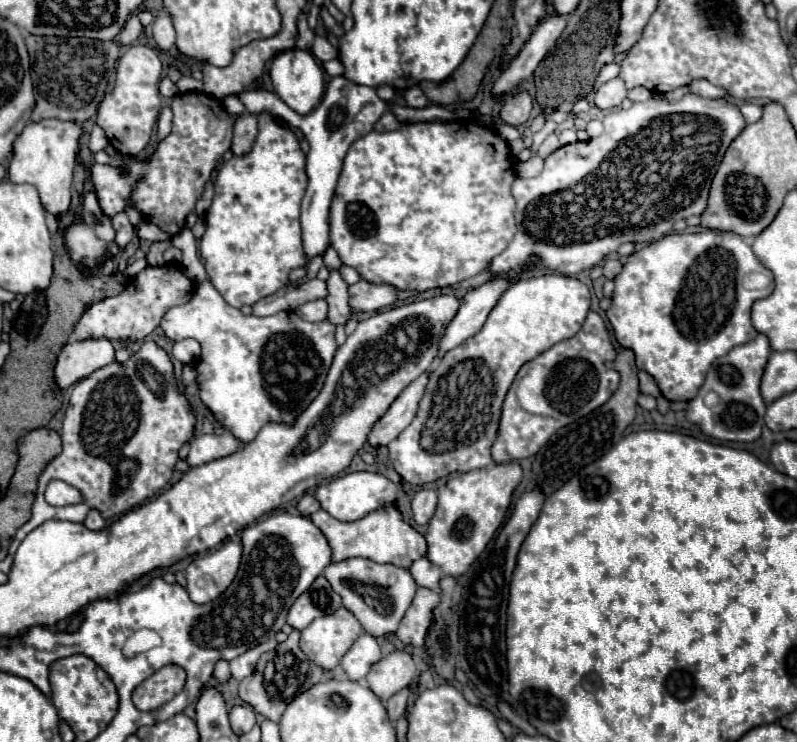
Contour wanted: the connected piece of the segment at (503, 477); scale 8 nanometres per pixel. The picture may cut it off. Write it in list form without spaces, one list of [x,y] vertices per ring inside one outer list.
[[[517,462],[491,464],[481,470],[465,472],[449,478],[439,486],[439,504],[427,524],[427,558],[437,564],[445,576],[459,578],[479,558],[493,534],[505,520],[513,490],[521,482],[521,466]]]

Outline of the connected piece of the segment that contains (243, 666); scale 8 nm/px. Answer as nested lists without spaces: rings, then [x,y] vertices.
[[[271,638],[271,640],[263,642],[263,644],[247,650],[245,654],[233,658],[233,660],[229,662],[229,664],[231,664],[231,674],[233,674],[233,678],[243,680],[243,678],[251,676],[251,672],[255,670],[255,664],[257,664],[257,660],[259,660],[259,656],[261,656],[263,652],[269,652],[269,650],[275,648],[275,646],[277,646],[277,642],[275,642],[275,638]]]

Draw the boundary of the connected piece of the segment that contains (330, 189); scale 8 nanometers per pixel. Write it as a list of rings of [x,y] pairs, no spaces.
[[[343,76],[331,78],[325,90],[325,96],[321,104],[307,116],[299,116],[291,108],[287,108],[273,92],[267,90],[245,90],[237,94],[237,98],[245,104],[249,112],[271,112],[277,120],[285,122],[287,126],[299,128],[307,142],[309,142],[309,152],[307,152],[307,176],[309,176],[309,186],[303,196],[303,206],[301,206],[301,228],[303,228],[303,250],[307,260],[315,256],[323,256],[325,250],[329,248],[329,208],[331,208],[331,198],[343,168],[343,158],[349,150],[349,146],[363,134],[373,130],[373,124],[383,116],[383,112],[389,110],[387,102],[383,102],[373,88],[367,86],[357,86],[345,80]]]

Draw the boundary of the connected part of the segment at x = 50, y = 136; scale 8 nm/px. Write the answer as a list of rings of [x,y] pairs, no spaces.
[[[41,120],[27,124],[13,142],[13,156],[7,168],[9,180],[15,184],[27,182],[35,186],[41,204],[47,212],[55,216],[67,212],[71,202],[71,180],[75,158],[79,152],[79,138],[81,138],[79,124],[61,120]]]

